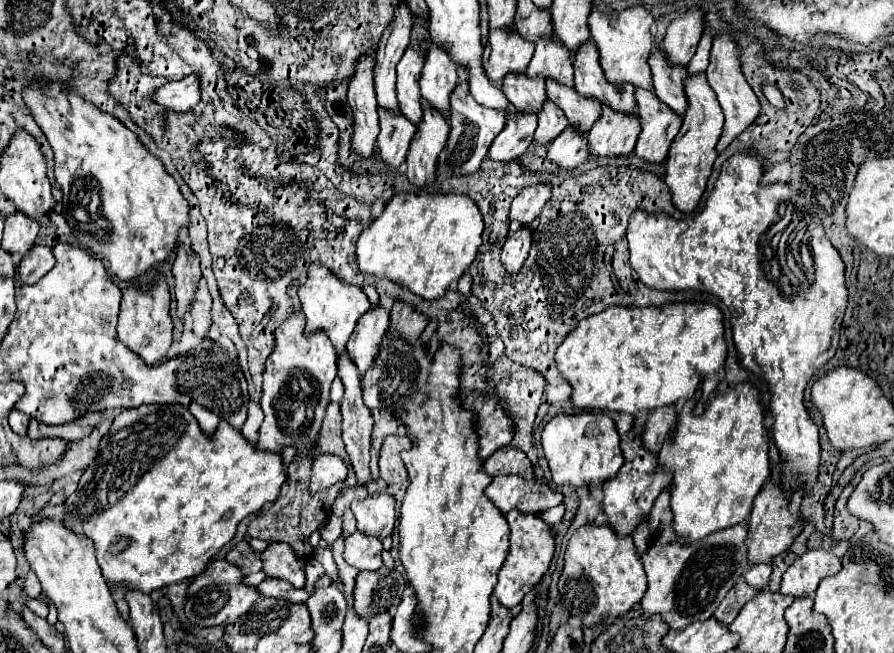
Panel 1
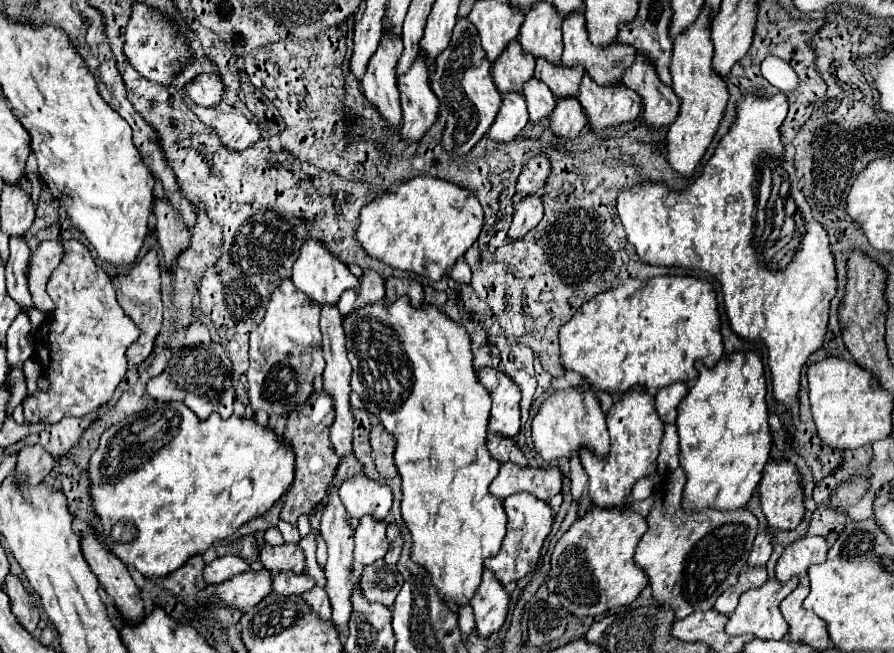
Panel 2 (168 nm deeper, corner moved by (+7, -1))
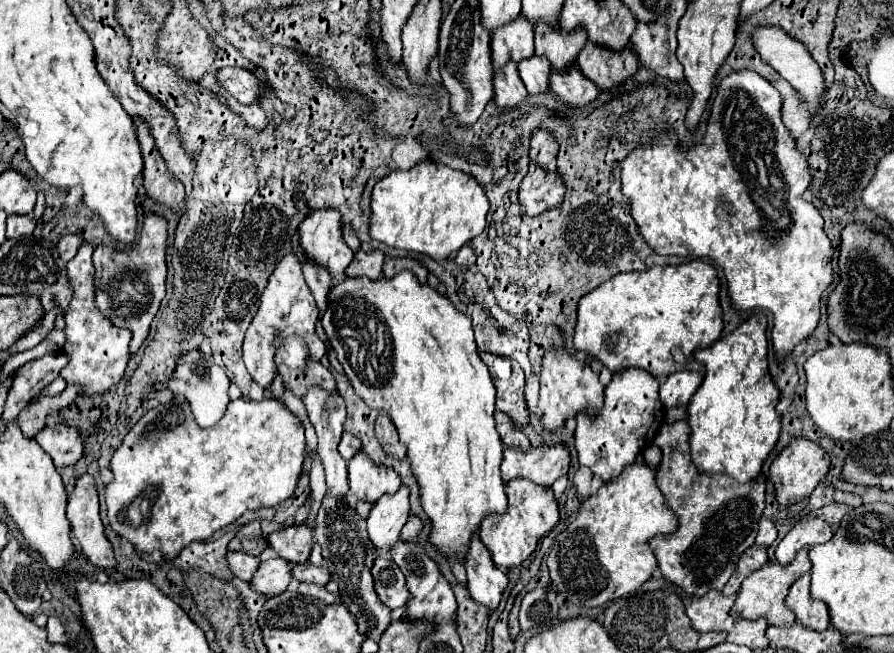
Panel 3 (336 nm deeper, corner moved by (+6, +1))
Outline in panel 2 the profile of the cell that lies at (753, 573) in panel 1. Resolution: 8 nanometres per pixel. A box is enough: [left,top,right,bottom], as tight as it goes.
[747,530,771,566]

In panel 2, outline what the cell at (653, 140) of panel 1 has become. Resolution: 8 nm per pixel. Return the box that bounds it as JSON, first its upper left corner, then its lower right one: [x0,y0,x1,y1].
[621,56,681,128]

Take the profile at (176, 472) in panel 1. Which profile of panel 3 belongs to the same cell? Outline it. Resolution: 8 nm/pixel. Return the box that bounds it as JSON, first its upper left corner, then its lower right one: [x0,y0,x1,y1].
[106,396,304,560]

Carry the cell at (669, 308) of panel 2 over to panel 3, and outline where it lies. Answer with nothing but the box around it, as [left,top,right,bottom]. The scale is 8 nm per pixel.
[574,260,722,378]

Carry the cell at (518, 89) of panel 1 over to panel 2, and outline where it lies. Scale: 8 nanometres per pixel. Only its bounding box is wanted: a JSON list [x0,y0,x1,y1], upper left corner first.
[493,40,535,94]

